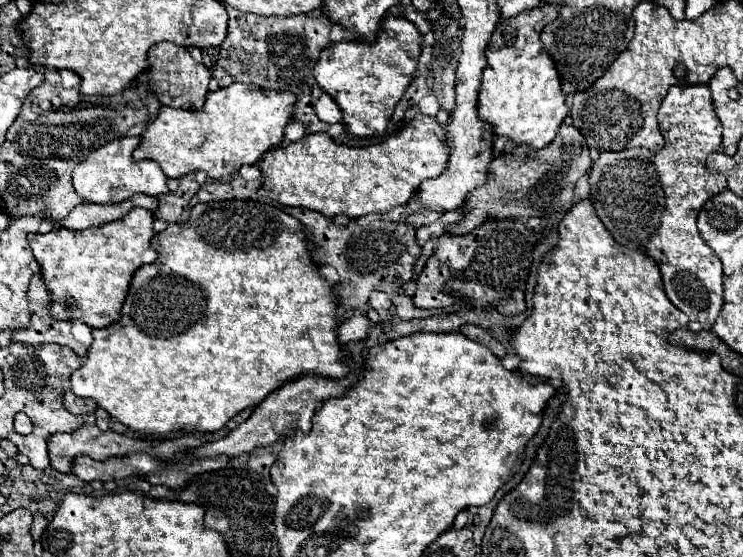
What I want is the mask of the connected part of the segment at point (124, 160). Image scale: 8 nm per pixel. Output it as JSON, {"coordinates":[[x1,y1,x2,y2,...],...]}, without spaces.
{"coordinates":[[126,136,126,138,112,140,106,146,94,150,72,172,72,182,74,182,76,194,82,200,94,202,94,204,118,204,118,202,134,196,138,192,148,194,148,196,166,194,168,186,166,186,166,176,160,170,160,164,152,162,152,160,134,162,132,152,136,146,138,146,138,136,134,136,134,138]]}

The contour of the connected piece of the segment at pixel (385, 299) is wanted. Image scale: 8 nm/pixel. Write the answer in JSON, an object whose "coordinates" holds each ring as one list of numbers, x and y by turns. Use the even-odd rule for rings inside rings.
{"coordinates":[[372,292,370,300,368,300,368,306,374,308,374,310,390,310,392,308,392,300,384,292]]}

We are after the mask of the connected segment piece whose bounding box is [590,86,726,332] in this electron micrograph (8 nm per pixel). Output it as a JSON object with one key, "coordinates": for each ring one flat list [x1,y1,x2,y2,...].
{"coordinates":[[672,86,658,110,658,124,662,136,666,136,666,146,662,148,662,152,652,154,652,158,634,160,634,150,600,154,600,158,592,164,590,172,590,200,594,202,598,218,610,230,614,240,618,240,618,244,626,248,646,250,658,262,664,290,670,302,690,318,688,328,692,332,710,330,722,310,722,262,702,240,696,228,696,216,702,210,702,204,710,200,710,196,726,190,726,178,720,174,712,174,706,168,706,156,720,150,722,142,722,126,712,108,712,96,708,86]]}

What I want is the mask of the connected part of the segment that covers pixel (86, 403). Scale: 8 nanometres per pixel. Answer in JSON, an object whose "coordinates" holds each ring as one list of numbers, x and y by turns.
{"coordinates":[[70,390,64,392,64,408,70,412,70,414,76,414,76,416,88,416,88,414,94,414,94,410,98,408,94,404,94,400,88,400,88,398,78,398,74,396]]}

